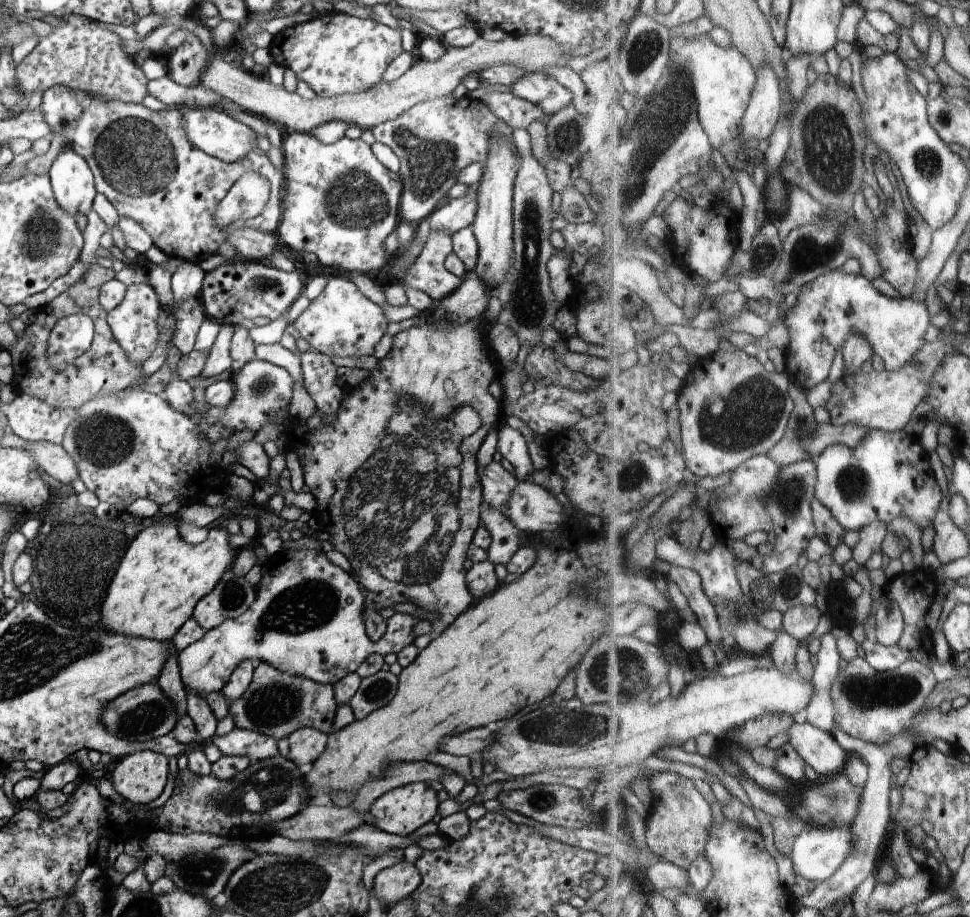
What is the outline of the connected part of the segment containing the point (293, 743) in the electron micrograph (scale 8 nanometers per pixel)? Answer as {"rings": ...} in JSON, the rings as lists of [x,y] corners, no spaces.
{"rings":[[[305,727],[290,734],[290,753],[288,758],[298,767],[303,764],[314,763],[322,754],[327,746],[328,735],[318,730]]]}

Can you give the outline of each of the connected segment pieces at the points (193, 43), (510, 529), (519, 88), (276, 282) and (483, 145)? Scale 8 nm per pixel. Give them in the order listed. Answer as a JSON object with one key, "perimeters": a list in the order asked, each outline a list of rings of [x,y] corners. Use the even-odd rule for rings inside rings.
{"perimeters":[[[[188,32],[184,44],[164,58],[167,76],[176,84],[188,87],[201,83],[202,72],[208,64],[210,54],[199,38]]],[[[496,508],[481,511],[480,518],[491,536],[491,543],[486,550],[487,559],[494,565],[507,566],[514,553],[520,548],[518,536],[521,530]]],[[[540,72],[524,73],[511,84],[511,90],[518,98],[537,104],[541,110],[544,110],[550,116],[556,114],[570,103],[577,103],[577,98],[570,90],[560,84],[554,77]]],[[[239,258],[226,262],[206,273],[198,299],[204,305],[206,316],[216,318],[219,324],[237,326],[240,319],[253,319],[253,315],[277,320],[288,312],[304,290],[300,271],[273,269],[266,263],[248,262]]],[[[453,96],[442,97],[431,101],[423,101],[406,112],[402,112],[397,118],[386,120],[371,129],[376,141],[386,144],[398,156],[400,160],[399,176],[402,182],[402,197],[400,200],[400,221],[420,224],[424,218],[436,211],[438,202],[447,196],[446,193],[454,184],[462,168],[466,168],[472,162],[484,162],[487,160],[488,150],[491,147],[491,138],[506,138],[508,147],[516,154],[516,163],[520,166],[523,158],[519,154],[514,139],[513,128],[504,120],[500,120],[488,107],[486,102],[472,99],[469,96],[456,99]]]]}

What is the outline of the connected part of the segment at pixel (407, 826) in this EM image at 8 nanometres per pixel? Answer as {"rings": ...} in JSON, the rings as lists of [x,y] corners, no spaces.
{"rings":[[[422,781],[406,784],[406,786],[400,786],[400,788],[394,788],[394,790],[382,794],[372,804],[372,808],[368,812],[370,814],[370,824],[378,830],[382,830],[382,832],[396,834],[400,837],[414,833],[424,824],[428,824],[438,813],[439,800],[436,789],[436,784]]]}

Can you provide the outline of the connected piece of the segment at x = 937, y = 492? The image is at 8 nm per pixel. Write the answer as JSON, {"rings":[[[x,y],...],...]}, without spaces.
{"rings":[[[872,429],[857,447],[838,443],[829,446],[814,459],[819,466],[817,498],[834,511],[836,518],[848,530],[860,532],[878,521],[889,526],[900,517],[911,518],[923,530],[936,526],[936,518],[946,496],[932,466],[932,451],[924,451],[918,436],[910,434],[908,430]]]}

